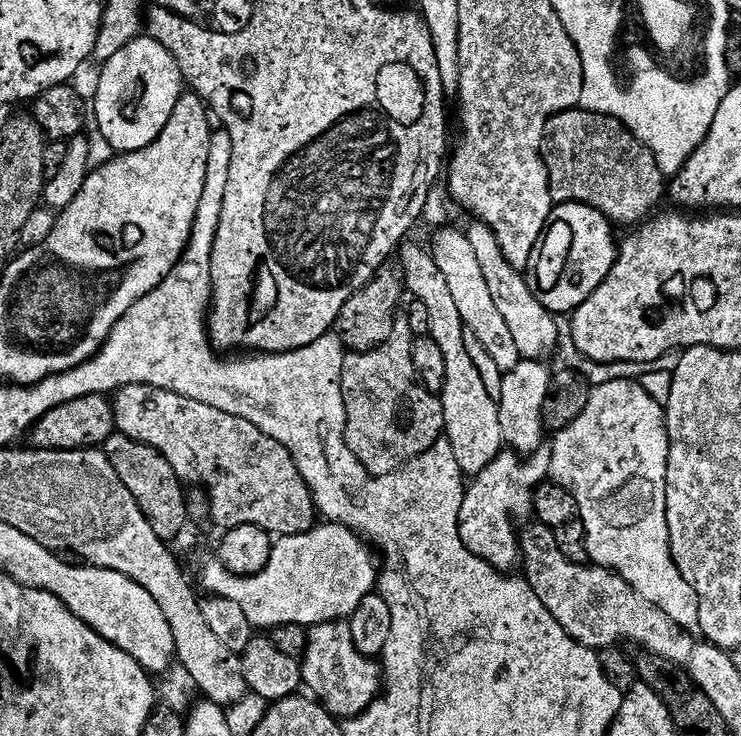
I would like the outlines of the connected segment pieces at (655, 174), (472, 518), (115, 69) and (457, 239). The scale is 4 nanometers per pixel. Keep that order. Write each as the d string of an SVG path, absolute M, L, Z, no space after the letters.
M582 107L560 112L546 122L542 151L544 165L548 167L553 205L585 204L608 217L613 225L636 226L653 211L651 208L666 196L666 178L658 166L655 154L622 121L613 116L588 112Z
M541 446L537 452L521 455L519 452L502 450L467 485L462 498L460 525L458 534L470 550L478 558L482 558L498 572L511 573L512 568L521 563L520 541L517 525L512 525L512 516L529 515L532 508L532 494L540 484L549 479L552 471L551 447Z
M141 34L136 39L131 40L114 58L103 61L100 72L100 81L96 84L96 108L94 104L94 120L98 132L105 136L107 142L116 154L125 152L137 152L146 146L150 146L162 134L166 122L170 122L170 114L174 114L174 106L180 101L182 93L185 91L184 75L180 73L178 62L158 42L154 42L146 34Z
M444 226L439 229L430 243L430 251L434 262L438 262L438 270L442 270L442 278L446 278L446 286L450 286L450 295L454 297L454 306L458 306L458 314L462 318L465 329L482 344L486 354L497 363L503 373L514 370L522 359L514 337L510 334L510 326L506 326L506 318L502 318L498 306L494 306L494 298L486 286L486 278L482 275L482 266L478 266L478 257L474 254L474 246L470 246L467 235L456 228Z

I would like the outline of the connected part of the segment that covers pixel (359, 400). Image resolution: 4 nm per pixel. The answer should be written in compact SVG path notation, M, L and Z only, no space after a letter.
M376 350L345 355L340 379L346 406L344 440L371 476L397 472L409 460L430 450L446 432L439 395L429 392L411 375L392 376L380 355Z

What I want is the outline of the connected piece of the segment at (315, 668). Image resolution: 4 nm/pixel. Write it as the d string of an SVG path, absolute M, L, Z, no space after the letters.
M347 623L313 624L307 634L308 644L300 666L303 687L313 687L311 695L337 718L362 714L382 691L381 665L373 657L363 656L355 649Z

